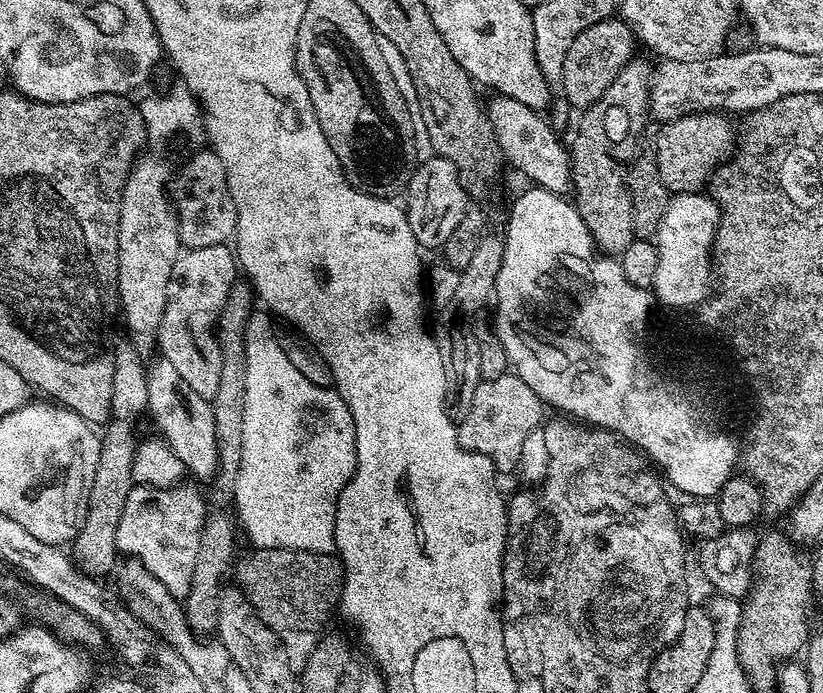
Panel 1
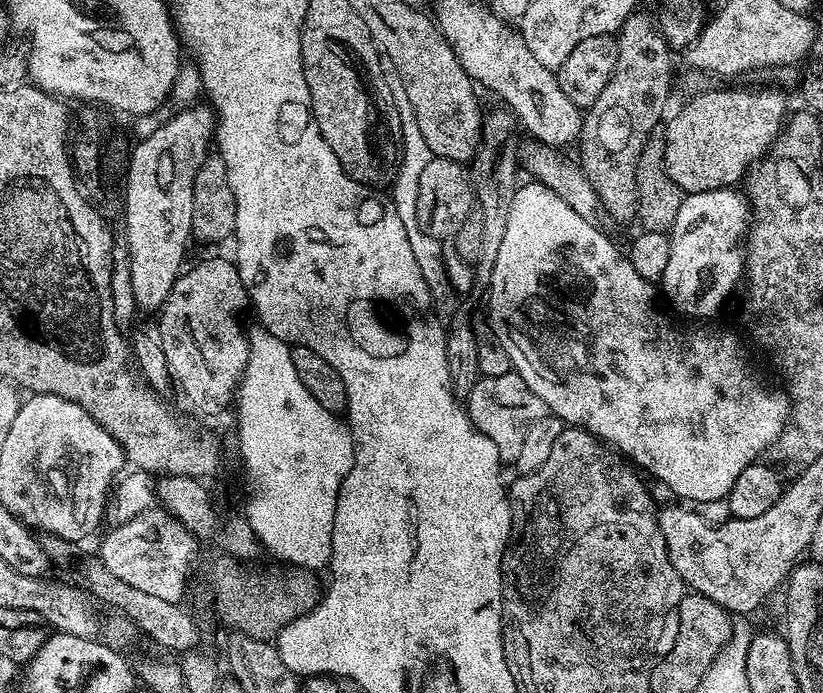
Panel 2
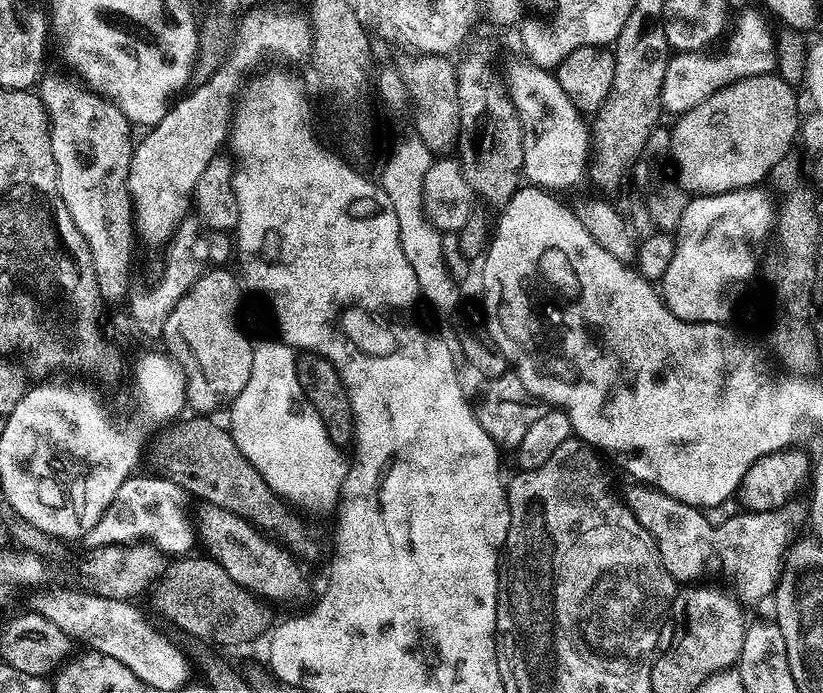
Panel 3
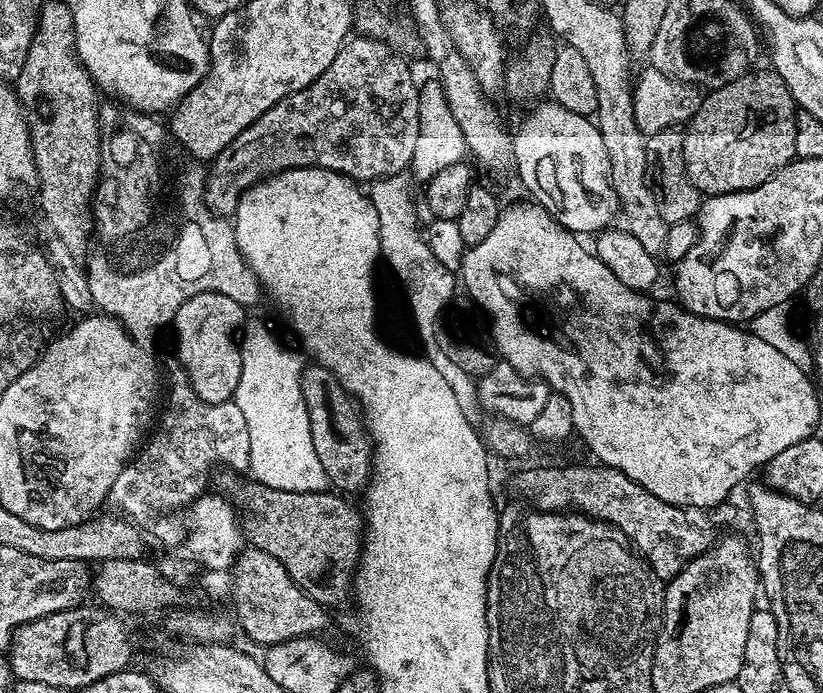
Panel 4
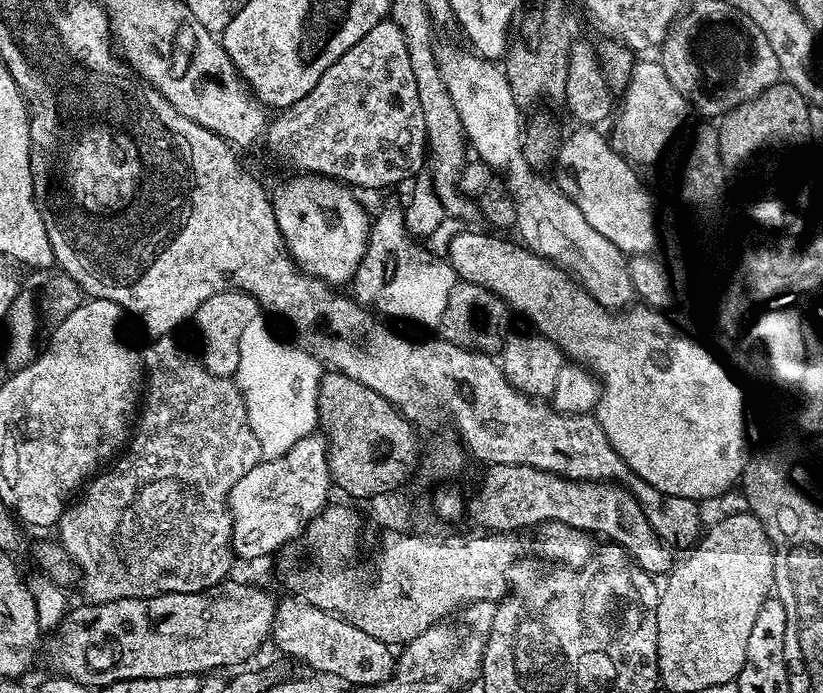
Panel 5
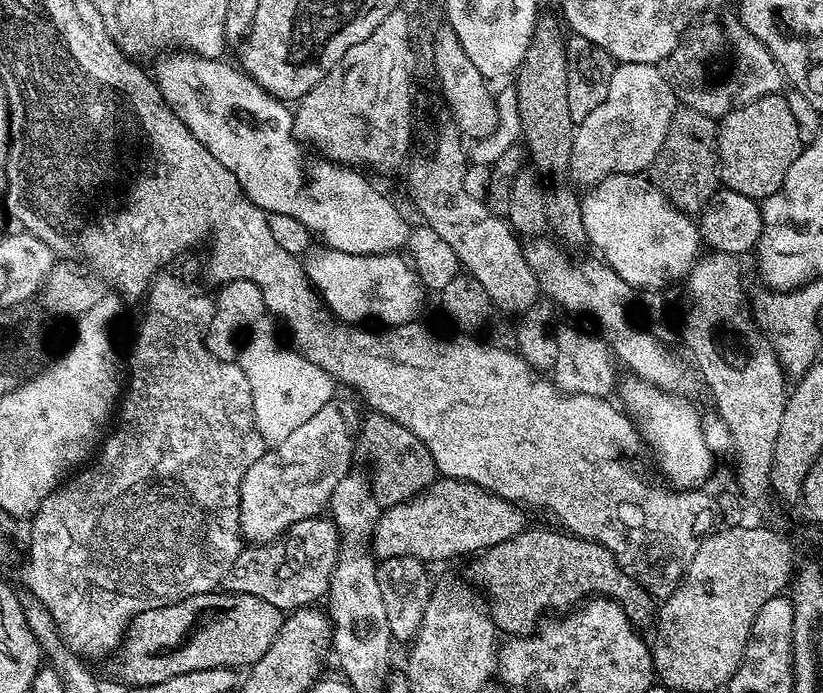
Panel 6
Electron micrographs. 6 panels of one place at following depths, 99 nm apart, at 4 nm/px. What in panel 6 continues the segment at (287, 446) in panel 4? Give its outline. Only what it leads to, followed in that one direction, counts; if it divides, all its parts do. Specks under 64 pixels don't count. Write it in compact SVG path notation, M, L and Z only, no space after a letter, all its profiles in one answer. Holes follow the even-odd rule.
M260 327L251 329L238 363L246 378L250 378L256 428L262 434L265 445L273 446L285 441L302 422L313 417L332 400L334 381L326 370L314 366L314 362L302 358L291 347L283 348L266 329Z

